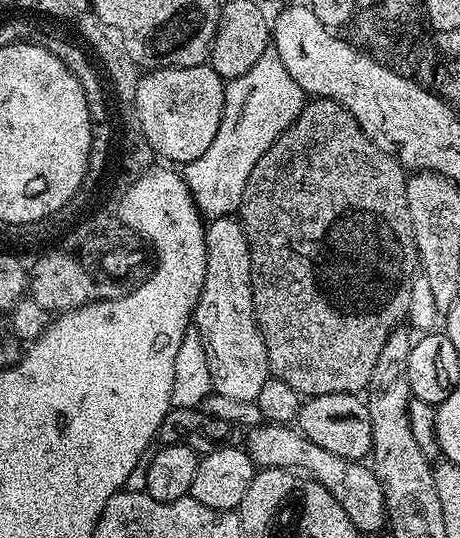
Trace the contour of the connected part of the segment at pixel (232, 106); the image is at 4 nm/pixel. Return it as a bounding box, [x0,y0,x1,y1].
[183,50,307,221]

